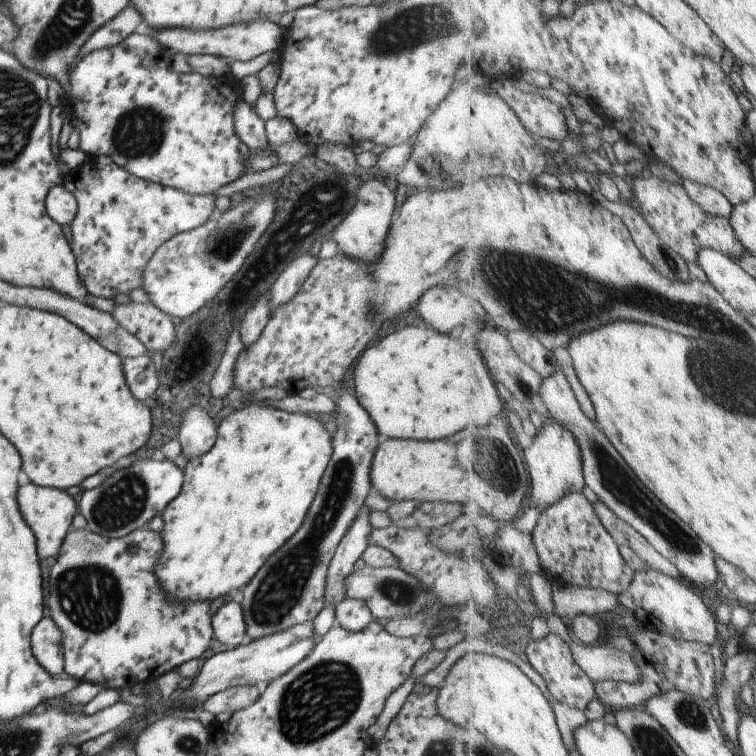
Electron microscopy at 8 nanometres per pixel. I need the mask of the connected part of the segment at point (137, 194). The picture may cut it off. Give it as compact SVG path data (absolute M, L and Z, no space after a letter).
M115 163L104 165L95 164L82 164L77 168L70 169L70 171L63 176L63 186L70 192L76 200L77 212L74 221L70 224L70 230L72 231L72 240L70 241L71 252L75 257L78 273L81 275L85 288L95 297L102 297L106 299L113 299L118 294L130 295L132 290L141 288L143 286L143 273L146 266L150 263L152 256L158 251L158 248L162 247L168 240L171 240L178 234L190 231L194 227L201 226L215 211L215 196L214 195L186 195L180 193L174 188L162 187L160 184L149 182L148 180L140 179L133 176L130 172L124 170L124 168L118 167Z

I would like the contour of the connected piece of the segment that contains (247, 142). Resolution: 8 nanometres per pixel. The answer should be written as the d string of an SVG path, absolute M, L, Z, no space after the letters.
M241 95L238 97L237 110L235 111L235 130L238 137L245 146L248 146L250 153L258 153L268 149L270 144L265 132L263 122L255 108L252 109Z

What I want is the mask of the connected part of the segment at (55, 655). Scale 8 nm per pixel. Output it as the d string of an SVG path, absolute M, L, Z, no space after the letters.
M44 616L31 635L33 656L51 676L63 673L62 640L61 629L50 616Z

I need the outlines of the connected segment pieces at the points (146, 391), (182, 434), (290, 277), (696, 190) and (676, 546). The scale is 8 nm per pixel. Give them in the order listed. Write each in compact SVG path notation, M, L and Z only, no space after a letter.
M150 355L129 357L123 362L123 376L137 402L144 403L157 392L157 372Z
M188 406L182 414L182 423L178 428L177 438L182 445L182 452L188 461L206 453L217 438L218 420L210 418L210 414L201 406Z
M311 252L308 255L296 258L274 282L269 294L270 314L280 306L286 305L299 292L311 269L317 264L319 257L314 258Z
M683 179L683 184L698 204L702 205L702 208L706 209L706 212L714 214L714 216L722 216L722 218L732 218L735 211L735 204L732 204L724 196L720 194L720 190L712 188L712 186L704 186L704 184L698 184L694 180Z
M559 364L558 372L550 378L545 380L542 386L542 400L544 404L548 406L550 410L551 420L560 420L562 424L566 424L574 434L576 438L581 442L581 450L583 455L583 468L585 471L585 480L587 485L593 489L593 491L599 496L599 498L619 517L626 520L629 524L632 524L641 534L644 534L648 541L661 553L664 554L669 560L672 560L673 564L678 566L678 569L694 583L698 584L699 589L704 586L715 589L721 582L721 573L717 566L717 556L713 552L713 549L694 531L694 528L690 524L687 524L676 512L673 512L652 490L645 484L644 481L638 477L638 474L630 467L625 457L617 450L617 446L614 445L609 439L604 428L600 426L598 420L594 422L592 418L586 416L580 400L574 388L567 378L567 374Z

